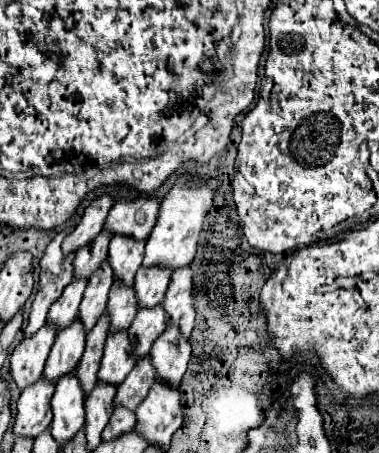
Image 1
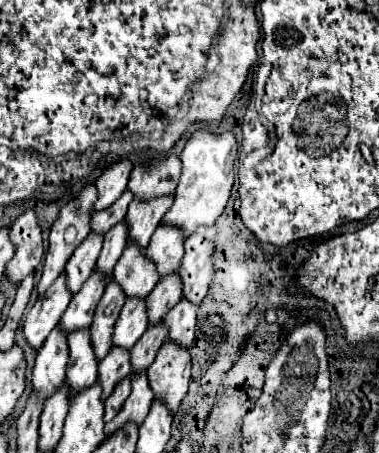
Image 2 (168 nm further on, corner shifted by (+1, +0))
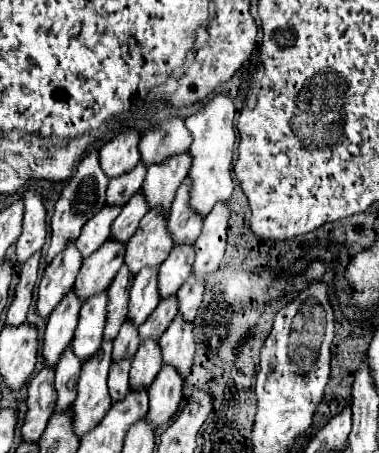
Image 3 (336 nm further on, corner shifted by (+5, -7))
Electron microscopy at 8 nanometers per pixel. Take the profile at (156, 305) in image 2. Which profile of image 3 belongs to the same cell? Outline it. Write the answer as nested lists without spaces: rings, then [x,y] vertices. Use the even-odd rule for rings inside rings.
[[[173,246],[167,260],[161,264],[159,270],[159,298],[167,298],[177,294],[177,290],[185,284],[187,276],[191,274],[195,252],[193,246]]]

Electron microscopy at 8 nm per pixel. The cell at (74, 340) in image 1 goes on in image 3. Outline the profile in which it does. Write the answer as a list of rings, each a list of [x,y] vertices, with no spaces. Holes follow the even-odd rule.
[[[107,240],[95,256],[89,256],[83,260],[81,272],[75,282],[75,294],[79,296],[81,304],[85,304],[91,296],[97,296],[99,292],[105,292],[115,278],[115,272],[123,266],[123,254],[125,244],[119,244],[115,240]]]

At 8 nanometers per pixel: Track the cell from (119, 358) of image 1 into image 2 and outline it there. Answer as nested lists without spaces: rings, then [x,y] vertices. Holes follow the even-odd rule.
[[[127,297],[127,303],[123,305],[121,315],[115,323],[113,345],[119,345],[123,349],[131,349],[135,345],[135,341],[145,333],[147,325],[149,325],[149,319],[147,319],[145,299]]]

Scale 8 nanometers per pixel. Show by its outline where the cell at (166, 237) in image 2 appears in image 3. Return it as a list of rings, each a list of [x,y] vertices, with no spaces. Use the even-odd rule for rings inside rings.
[[[185,180],[185,184],[181,184],[181,188],[177,190],[171,210],[167,214],[167,230],[169,230],[175,246],[193,244],[193,240],[201,232],[203,218],[197,216],[195,212],[191,212],[187,202],[189,202],[189,180]]]

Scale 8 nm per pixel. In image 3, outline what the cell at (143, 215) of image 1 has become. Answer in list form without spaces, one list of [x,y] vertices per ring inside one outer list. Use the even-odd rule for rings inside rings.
[[[171,118],[167,122],[159,122],[153,130],[147,130],[139,142],[139,154],[143,164],[163,164],[163,160],[171,156],[179,156],[179,152],[187,152],[191,146],[191,134],[185,128],[183,120]]]

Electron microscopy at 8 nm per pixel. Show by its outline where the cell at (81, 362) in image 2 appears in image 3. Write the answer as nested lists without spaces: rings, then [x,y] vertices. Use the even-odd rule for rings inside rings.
[[[103,292],[87,300],[87,304],[83,304],[79,312],[79,324],[71,348],[75,356],[79,356],[81,364],[91,360],[91,356],[101,348],[103,326],[105,326],[105,304],[107,304],[107,294]]]

